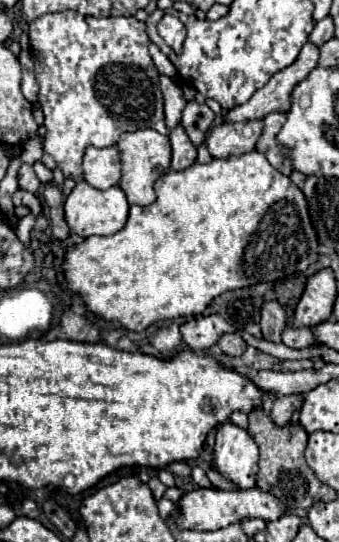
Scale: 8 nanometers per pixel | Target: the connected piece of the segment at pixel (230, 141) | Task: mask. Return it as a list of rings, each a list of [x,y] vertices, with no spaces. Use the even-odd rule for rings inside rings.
[[[248,120],[236,124],[222,122],[210,130],[206,146],[212,158],[242,156],[254,150],[260,134],[262,134],[262,120]]]

